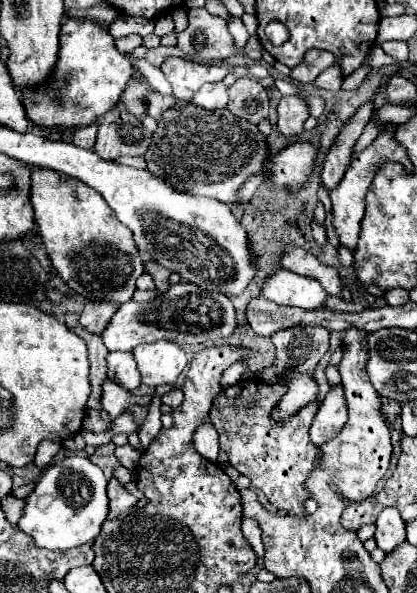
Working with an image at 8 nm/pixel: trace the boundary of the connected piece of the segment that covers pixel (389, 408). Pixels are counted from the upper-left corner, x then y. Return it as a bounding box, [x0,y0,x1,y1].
[381,401,401,423]

